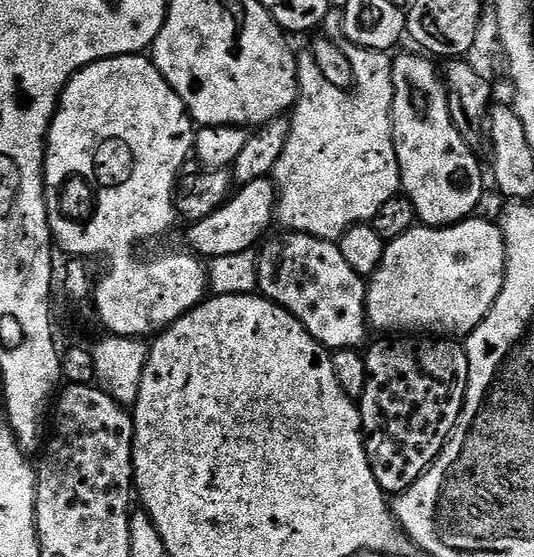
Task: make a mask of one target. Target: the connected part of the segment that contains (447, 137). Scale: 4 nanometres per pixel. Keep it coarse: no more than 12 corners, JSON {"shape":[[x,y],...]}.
{"shape":[[429,57],[393,59],[401,193],[423,226],[473,215],[482,170]]}

